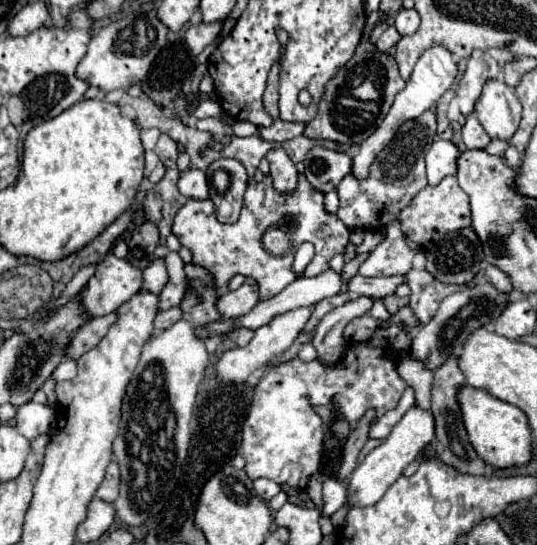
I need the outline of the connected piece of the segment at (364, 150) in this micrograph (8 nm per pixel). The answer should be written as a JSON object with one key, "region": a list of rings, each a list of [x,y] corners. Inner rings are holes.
{"region":[[[434,46],[434,48],[426,50],[426,52],[420,56],[420,60],[416,62],[414,72],[412,72],[412,78],[406,82],[404,90],[396,94],[396,100],[394,100],[390,112],[386,114],[386,118],[382,120],[382,124],[374,130],[374,134],[370,134],[370,136],[360,144],[360,150],[358,150],[358,154],[354,156],[352,174],[354,174],[356,178],[366,178],[366,176],[368,176],[368,168],[370,168],[370,164],[374,162],[376,154],[392,140],[392,136],[396,134],[396,130],[398,130],[404,122],[408,122],[408,120],[412,120],[412,118],[418,118],[420,114],[424,114],[426,110],[430,110],[430,108],[436,104],[436,100],[452,86],[454,76],[456,76],[456,60],[454,60],[454,56],[452,56],[446,48]]]}

